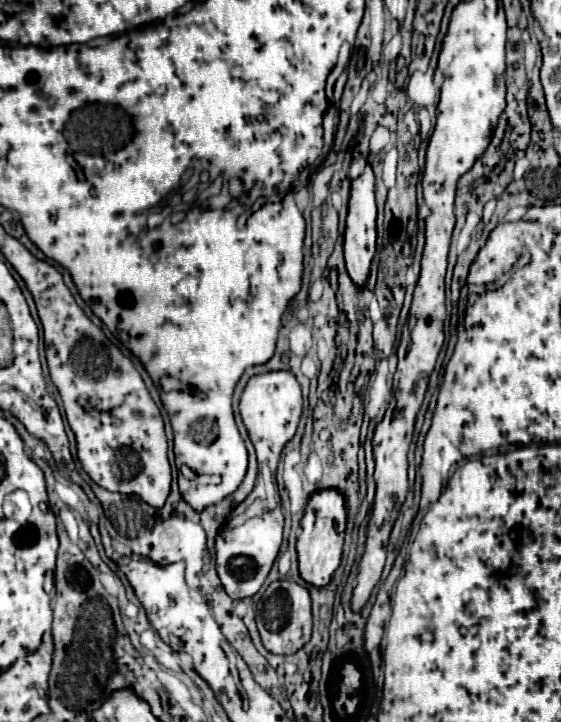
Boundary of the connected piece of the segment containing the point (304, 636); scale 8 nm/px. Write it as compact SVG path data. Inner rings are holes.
M277 580L273 582L261 600L257 602L257 628L261 634L263 646L273 652L273 654L295 654L299 648L303 648L309 638L311 638L311 626L313 626L313 616L311 616L311 598L309 592L291 582L291 580Z

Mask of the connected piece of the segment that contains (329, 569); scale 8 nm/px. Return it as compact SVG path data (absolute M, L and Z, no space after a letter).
M321 490L309 498L305 508L305 516L301 520L301 536L297 538L297 554L299 554L299 574L307 584L317 588L325 588L335 570L341 564L341 550L343 550L343 534L345 534L347 510L345 500L337 490Z

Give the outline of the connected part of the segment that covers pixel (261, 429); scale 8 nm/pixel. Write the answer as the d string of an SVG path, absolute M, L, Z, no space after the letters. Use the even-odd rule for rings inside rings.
M279 370L279 372L259 374L247 382L247 386L241 394L239 412L241 412L243 424L249 432L249 438L255 446L259 468L261 468L261 464L269 464L269 468L275 470L279 456L281 456L281 450L295 436L297 424L301 418L301 406L303 406L301 386L291 372Z

